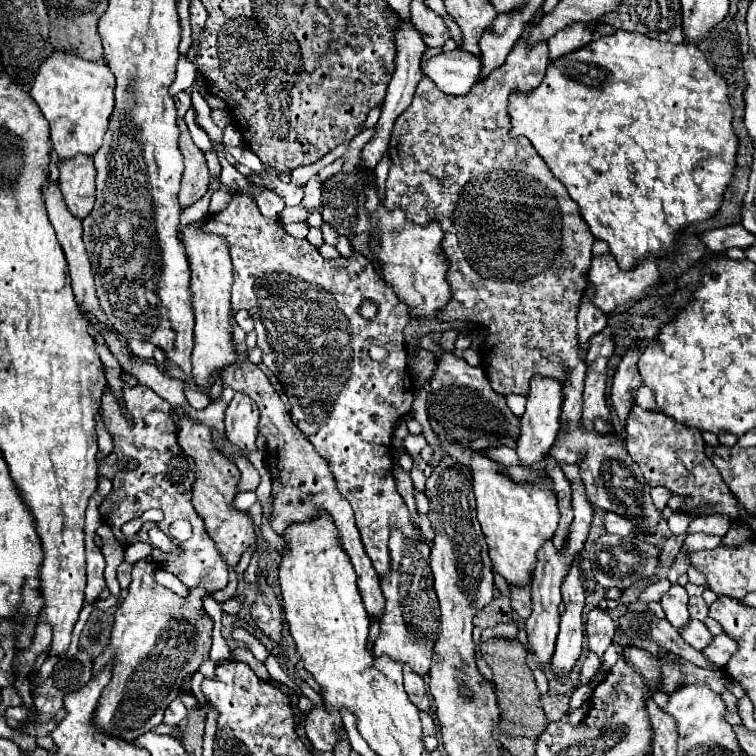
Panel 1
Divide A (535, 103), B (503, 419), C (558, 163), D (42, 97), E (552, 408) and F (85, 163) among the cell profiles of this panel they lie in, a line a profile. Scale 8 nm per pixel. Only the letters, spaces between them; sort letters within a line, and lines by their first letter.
A C
B
D
E
F

